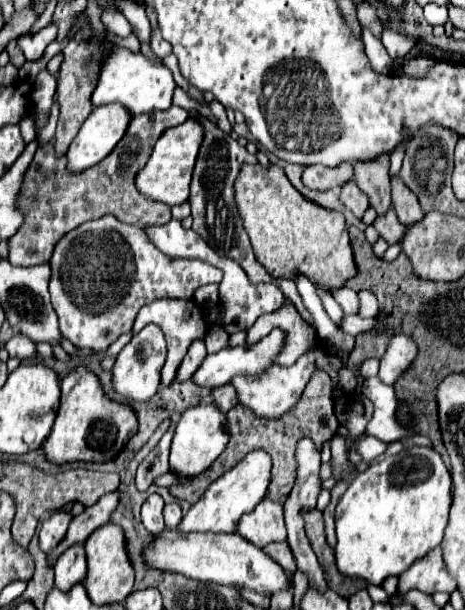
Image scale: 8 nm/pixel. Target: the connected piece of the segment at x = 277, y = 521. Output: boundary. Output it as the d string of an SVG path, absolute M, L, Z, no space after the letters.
M263 499L255 507L255 511L239 519L239 527L235 533L251 541L259 549L271 541L285 541L287 531L283 523L283 505L271 499Z

